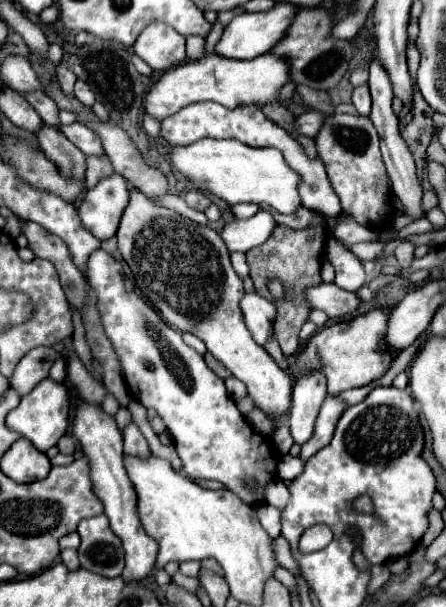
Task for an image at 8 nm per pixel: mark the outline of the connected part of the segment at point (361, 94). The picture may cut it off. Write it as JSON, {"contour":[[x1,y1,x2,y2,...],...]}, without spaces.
{"contour":[[366,84,354,88,354,92,352,92,352,104,356,106,358,116,368,116,368,112,370,112,370,92,368,92]]}

